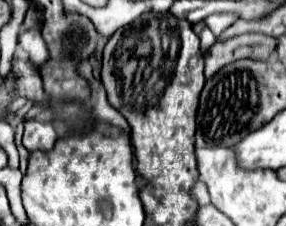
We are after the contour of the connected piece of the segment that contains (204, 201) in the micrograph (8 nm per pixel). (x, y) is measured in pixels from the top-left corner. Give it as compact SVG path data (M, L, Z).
M196 183L194 187L192 187L192 197L194 197L194 201L202 207L202 205L208 205L210 203L210 199L208 199L208 191L206 191L206 187L202 185L202 183Z

